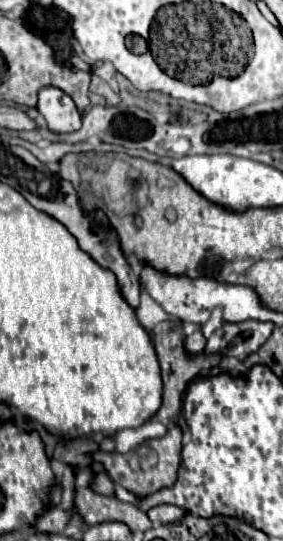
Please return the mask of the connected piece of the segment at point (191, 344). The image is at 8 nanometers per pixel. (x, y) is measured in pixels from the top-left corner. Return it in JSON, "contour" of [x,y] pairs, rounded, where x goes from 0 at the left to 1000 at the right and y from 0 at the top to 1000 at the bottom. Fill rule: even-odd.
{"contour":[[[693,608],[657,627],[657,649],[664,652],[707,652],[707,649],[721,649],[721,638],[728,638],[728,623],[714,619],[714,608]]]}

